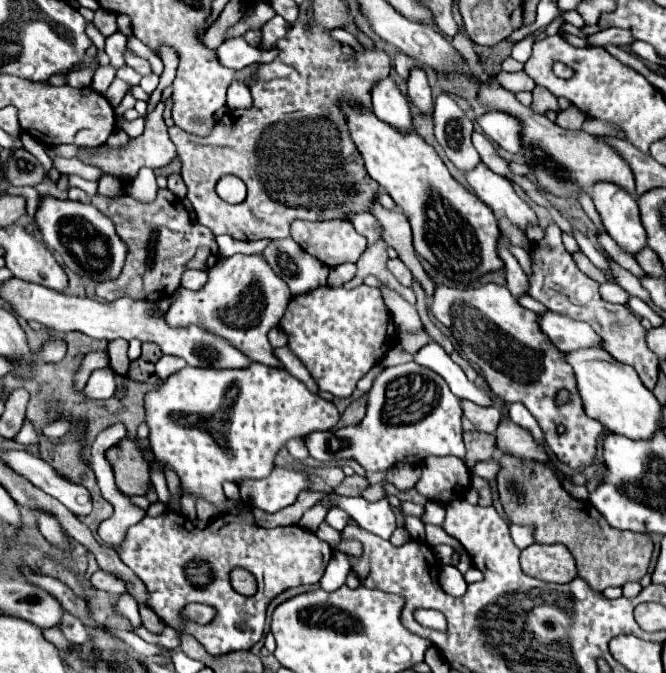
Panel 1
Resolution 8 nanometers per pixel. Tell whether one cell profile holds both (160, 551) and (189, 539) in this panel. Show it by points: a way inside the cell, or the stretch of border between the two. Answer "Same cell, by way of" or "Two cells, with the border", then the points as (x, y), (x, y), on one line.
Same cell, by way of (175, 539)

